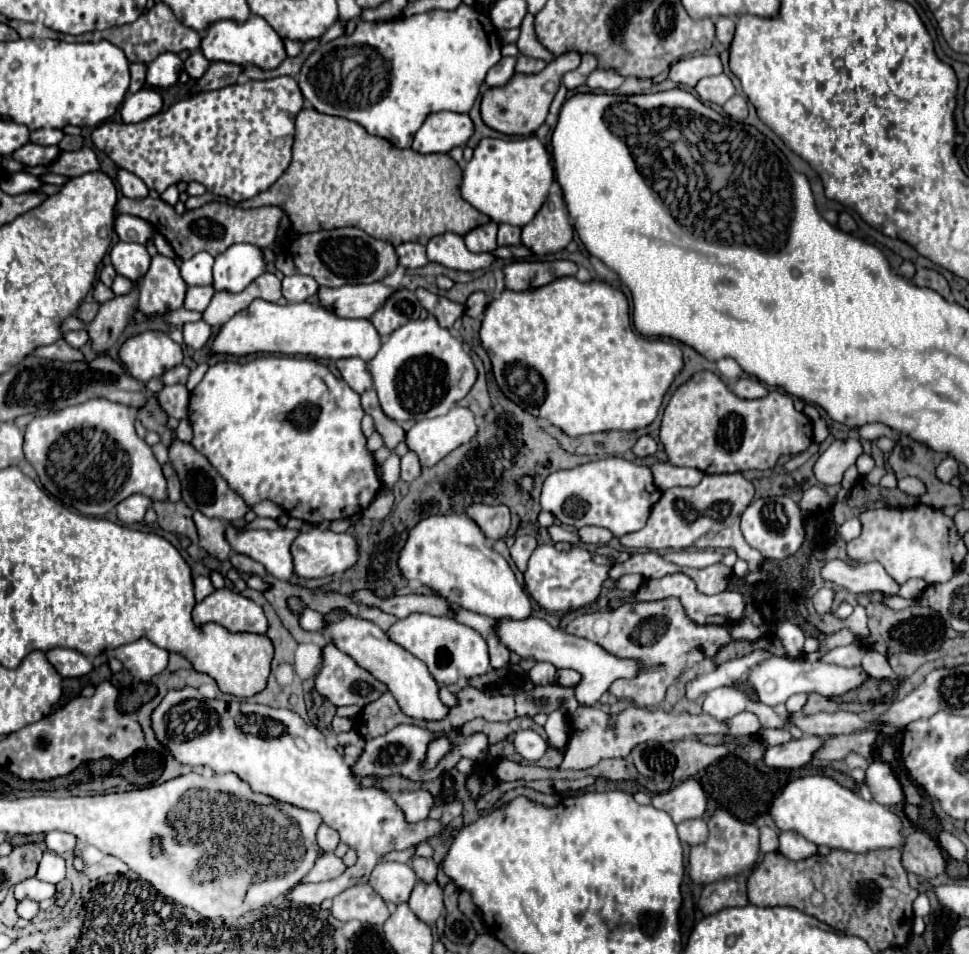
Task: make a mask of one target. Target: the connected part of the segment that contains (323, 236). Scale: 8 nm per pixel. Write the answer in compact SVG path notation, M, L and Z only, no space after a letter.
M342 227L308 235L290 235L288 251L298 267L298 273L314 277L318 285L342 287L348 283L380 281L398 267L396 251L390 243L370 237L358 227Z

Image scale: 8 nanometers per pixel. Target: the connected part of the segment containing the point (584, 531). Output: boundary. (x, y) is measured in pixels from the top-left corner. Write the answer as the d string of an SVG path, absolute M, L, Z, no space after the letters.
M582 527L578 531L578 537L584 545L606 545L612 539L612 533L602 527Z

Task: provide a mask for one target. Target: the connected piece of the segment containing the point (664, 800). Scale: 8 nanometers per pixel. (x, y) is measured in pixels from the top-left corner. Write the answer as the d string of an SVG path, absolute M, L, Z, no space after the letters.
M694 779L682 781L666 793L654 795L652 805L660 811L666 811L676 825L688 819L700 819L706 811L706 793L700 783Z

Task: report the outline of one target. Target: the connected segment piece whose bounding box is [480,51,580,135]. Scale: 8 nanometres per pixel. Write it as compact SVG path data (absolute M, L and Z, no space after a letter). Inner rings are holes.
M576 51L564 53L560 57L556 57L552 63L546 65L544 71L536 73L536 75L520 75L516 73L508 85L504 87L496 87L496 89L484 89L482 93L482 119L488 127L492 127L494 131L500 131L504 135L532 135L544 121L550 109L550 103L554 99L554 93L560 85L560 79L566 71L572 71L580 65L580 55ZM554 81L554 93L546 89L546 83Z

